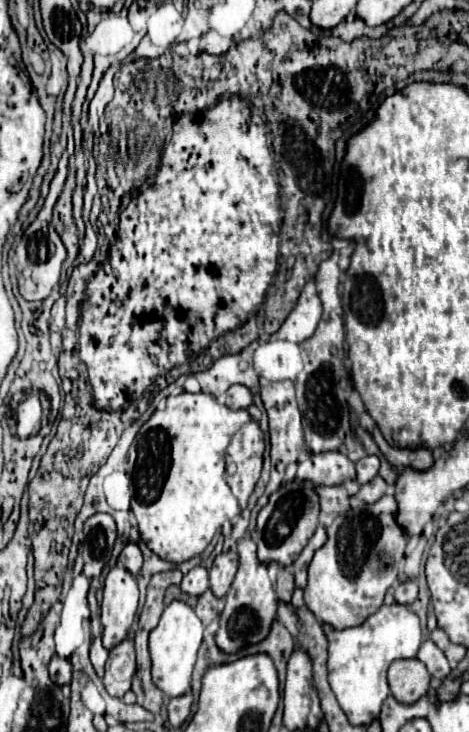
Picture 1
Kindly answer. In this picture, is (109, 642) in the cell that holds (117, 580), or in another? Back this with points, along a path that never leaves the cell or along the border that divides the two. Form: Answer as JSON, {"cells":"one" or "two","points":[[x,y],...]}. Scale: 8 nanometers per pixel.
{"cells":"one","points":[[109,632]]}

